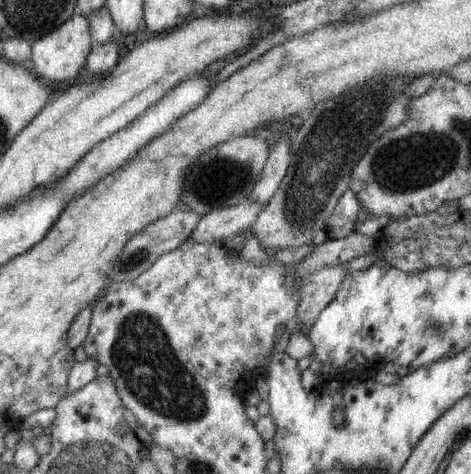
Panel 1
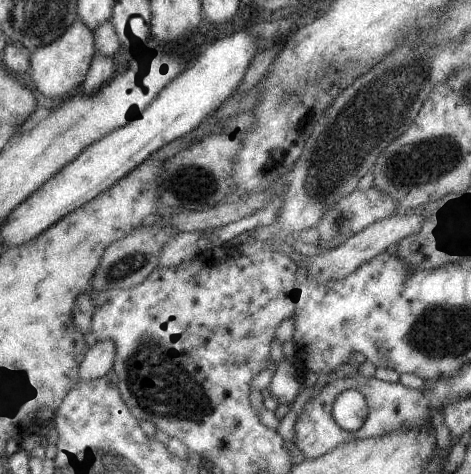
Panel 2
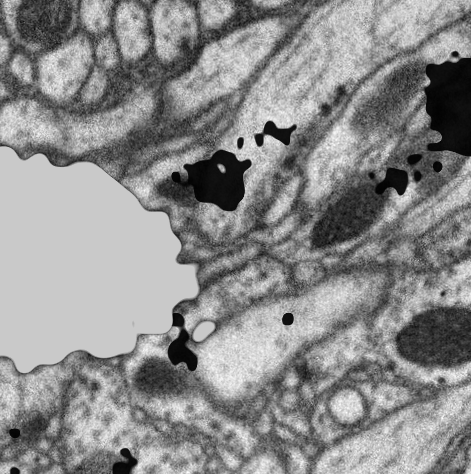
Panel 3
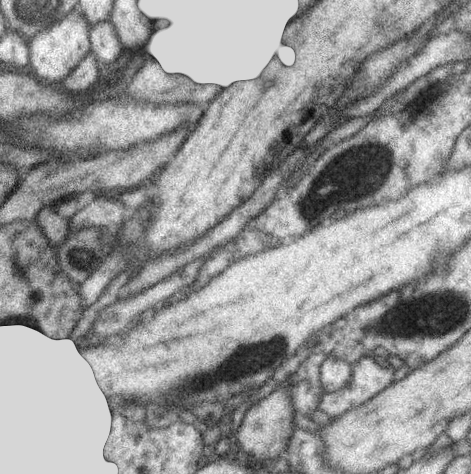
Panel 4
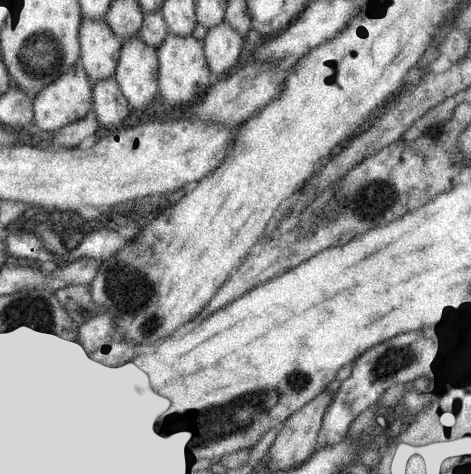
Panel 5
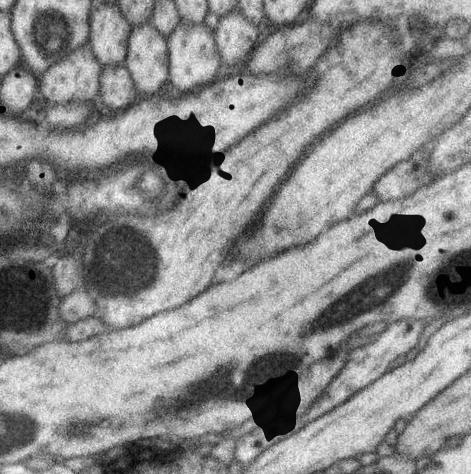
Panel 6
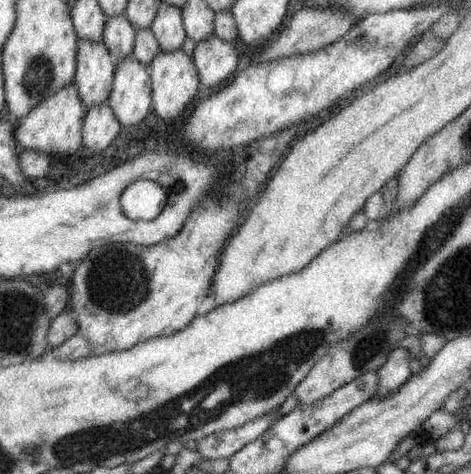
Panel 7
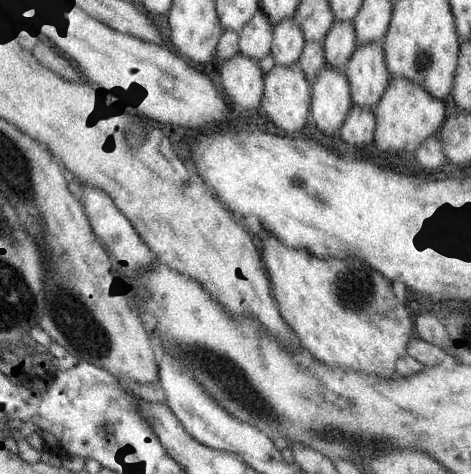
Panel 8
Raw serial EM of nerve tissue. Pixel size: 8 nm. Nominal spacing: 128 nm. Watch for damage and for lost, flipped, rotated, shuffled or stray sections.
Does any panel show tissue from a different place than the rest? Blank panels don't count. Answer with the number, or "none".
none

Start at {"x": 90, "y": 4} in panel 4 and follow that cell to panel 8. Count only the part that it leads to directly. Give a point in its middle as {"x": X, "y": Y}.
{"x": 368, "y": 78}

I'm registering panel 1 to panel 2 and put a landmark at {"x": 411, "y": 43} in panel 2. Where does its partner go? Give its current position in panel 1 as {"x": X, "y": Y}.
{"x": 416, "y": 39}

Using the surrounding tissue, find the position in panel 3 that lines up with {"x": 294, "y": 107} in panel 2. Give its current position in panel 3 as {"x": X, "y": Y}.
{"x": 292, "y": 110}

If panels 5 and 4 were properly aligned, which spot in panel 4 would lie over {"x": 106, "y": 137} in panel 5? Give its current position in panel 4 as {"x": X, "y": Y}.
{"x": 101, "y": 95}

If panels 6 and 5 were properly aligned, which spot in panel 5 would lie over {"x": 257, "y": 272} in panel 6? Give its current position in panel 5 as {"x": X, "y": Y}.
{"x": 258, "y": 295}

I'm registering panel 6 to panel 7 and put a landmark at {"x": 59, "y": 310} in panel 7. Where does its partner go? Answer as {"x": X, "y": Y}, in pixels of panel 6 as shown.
{"x": 58, "y": 295}

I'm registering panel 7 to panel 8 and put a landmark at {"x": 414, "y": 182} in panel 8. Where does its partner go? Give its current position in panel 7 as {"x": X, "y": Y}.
{"x": 39, "y": 191}

